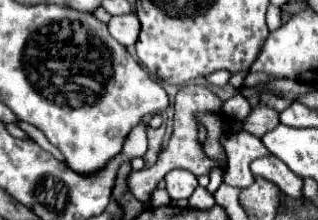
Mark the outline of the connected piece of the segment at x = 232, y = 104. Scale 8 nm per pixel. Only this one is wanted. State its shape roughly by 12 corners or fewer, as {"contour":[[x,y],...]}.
{"contour":[[242,94],[224,101],[225,116],[243,121],[251,110]]}

